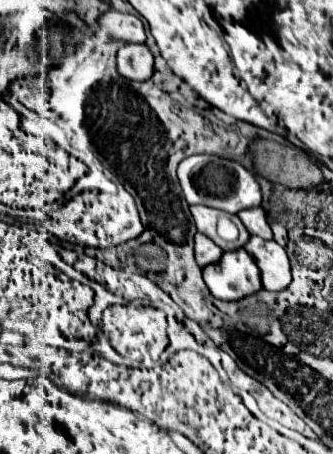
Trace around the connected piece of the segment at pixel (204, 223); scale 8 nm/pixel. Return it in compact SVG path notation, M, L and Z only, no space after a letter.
M194 205L190 207L192 211L192 217L196 221L196 227L202 235L206 235L208 239L212 239L218 247L222 247L224 251L234 251L234 249L240 249L246 245L246 241L250 239L250 233L246 231L246 227L240 223L240 239L234 241L234 243L228 243L228 241L222 241L218 235L216 235L216 221L218 217L222 215L222 211L218 209L212 209L212 207L206 207L206 205Z

